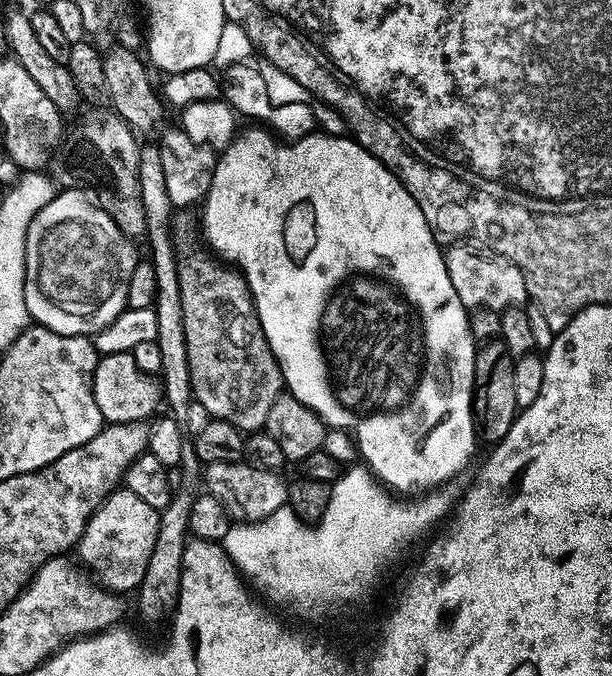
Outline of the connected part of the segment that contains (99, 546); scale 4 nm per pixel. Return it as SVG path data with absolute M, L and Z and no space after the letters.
M117 488L100 503L100 508L84 528L78 545L81 556L79 559L109 591L117 594L128 591L131 593L139 588L142 574L146 574L146 562L150 562L150 550L154 550L155 538L158 535L159 518L160 512L154 506L130 494L128 488Z

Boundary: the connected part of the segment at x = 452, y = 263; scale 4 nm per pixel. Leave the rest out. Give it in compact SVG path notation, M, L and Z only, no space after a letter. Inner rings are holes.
M452 242L444 252L444 266L458 298L467 309L488 307L503 310L514 305L523 305L529 299L522 270L504 256L476 242Z

